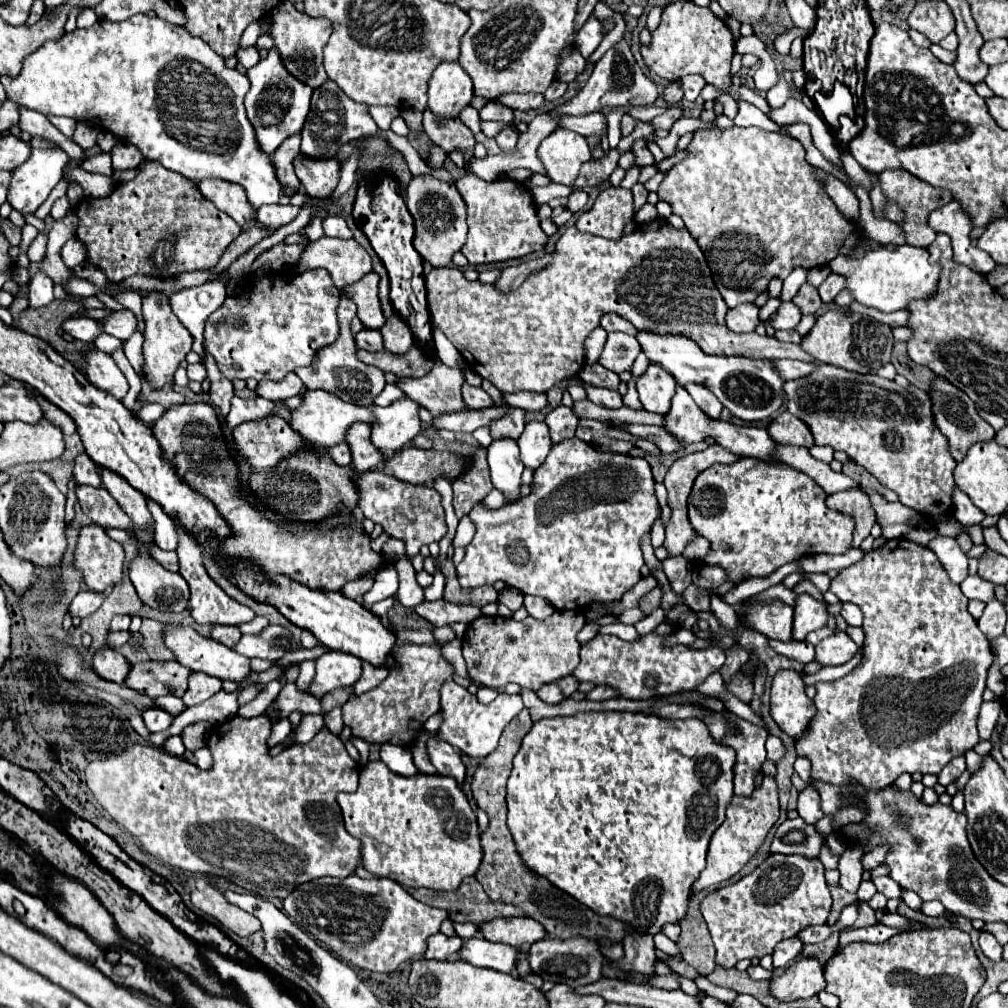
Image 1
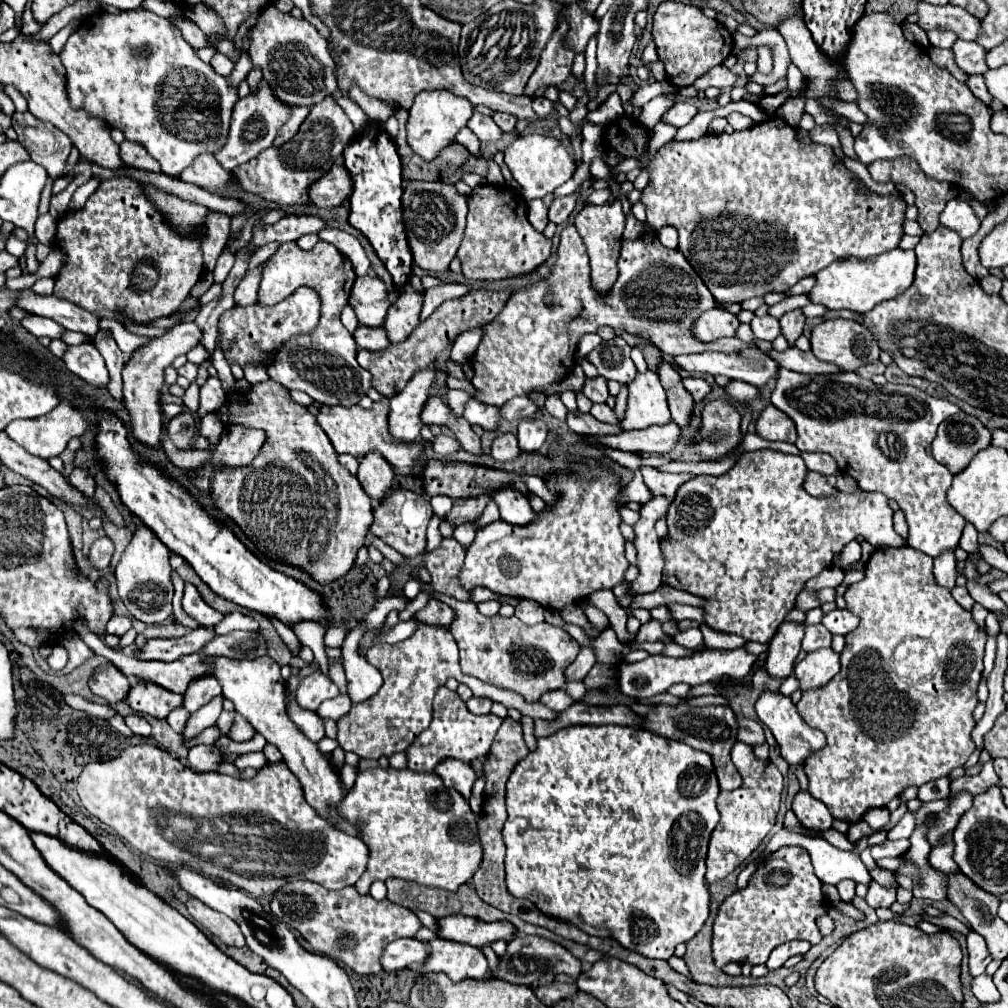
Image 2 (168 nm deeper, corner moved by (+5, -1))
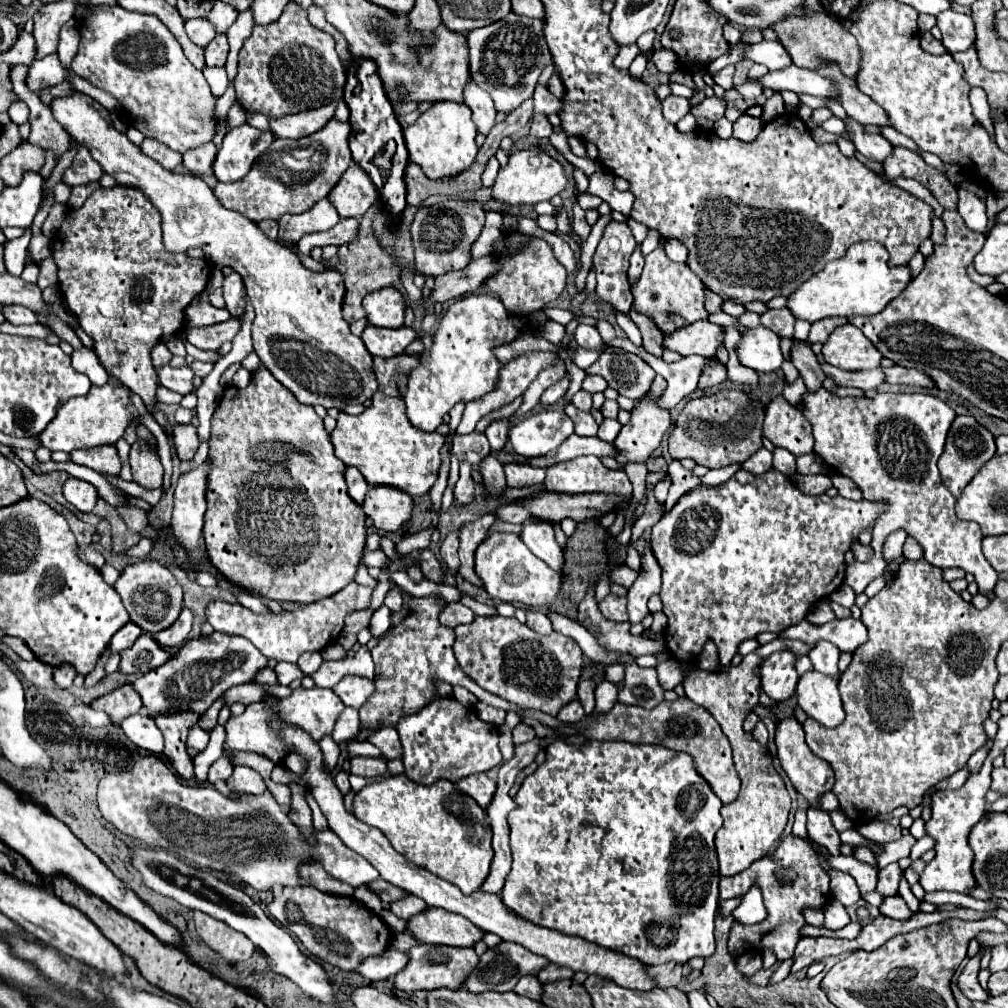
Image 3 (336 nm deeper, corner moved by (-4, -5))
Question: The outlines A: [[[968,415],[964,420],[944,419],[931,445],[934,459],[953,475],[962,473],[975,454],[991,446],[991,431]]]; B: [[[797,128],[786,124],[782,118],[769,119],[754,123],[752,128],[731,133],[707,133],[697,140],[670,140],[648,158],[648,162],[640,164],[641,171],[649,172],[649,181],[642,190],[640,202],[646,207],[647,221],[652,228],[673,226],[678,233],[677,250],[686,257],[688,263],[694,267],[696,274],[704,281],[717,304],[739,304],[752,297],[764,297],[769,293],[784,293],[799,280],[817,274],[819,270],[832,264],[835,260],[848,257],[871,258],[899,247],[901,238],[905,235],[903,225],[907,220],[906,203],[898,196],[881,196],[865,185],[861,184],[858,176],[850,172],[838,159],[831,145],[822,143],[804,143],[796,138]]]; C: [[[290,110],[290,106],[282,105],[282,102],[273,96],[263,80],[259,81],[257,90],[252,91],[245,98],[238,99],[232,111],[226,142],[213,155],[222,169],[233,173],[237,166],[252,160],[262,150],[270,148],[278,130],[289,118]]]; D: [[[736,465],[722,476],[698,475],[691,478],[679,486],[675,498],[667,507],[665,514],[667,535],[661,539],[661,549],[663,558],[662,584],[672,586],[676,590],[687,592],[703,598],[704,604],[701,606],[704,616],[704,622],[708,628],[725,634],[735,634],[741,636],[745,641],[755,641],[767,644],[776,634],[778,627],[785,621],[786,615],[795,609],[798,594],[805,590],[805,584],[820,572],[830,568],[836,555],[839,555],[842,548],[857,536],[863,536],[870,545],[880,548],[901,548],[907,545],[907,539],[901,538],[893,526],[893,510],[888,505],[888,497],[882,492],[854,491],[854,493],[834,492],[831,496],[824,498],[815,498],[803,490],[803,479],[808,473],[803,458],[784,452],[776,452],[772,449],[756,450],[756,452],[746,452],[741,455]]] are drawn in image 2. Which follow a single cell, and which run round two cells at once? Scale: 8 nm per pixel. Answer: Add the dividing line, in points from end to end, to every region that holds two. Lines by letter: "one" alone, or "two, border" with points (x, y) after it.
A: one
B: one
C: one
D: one

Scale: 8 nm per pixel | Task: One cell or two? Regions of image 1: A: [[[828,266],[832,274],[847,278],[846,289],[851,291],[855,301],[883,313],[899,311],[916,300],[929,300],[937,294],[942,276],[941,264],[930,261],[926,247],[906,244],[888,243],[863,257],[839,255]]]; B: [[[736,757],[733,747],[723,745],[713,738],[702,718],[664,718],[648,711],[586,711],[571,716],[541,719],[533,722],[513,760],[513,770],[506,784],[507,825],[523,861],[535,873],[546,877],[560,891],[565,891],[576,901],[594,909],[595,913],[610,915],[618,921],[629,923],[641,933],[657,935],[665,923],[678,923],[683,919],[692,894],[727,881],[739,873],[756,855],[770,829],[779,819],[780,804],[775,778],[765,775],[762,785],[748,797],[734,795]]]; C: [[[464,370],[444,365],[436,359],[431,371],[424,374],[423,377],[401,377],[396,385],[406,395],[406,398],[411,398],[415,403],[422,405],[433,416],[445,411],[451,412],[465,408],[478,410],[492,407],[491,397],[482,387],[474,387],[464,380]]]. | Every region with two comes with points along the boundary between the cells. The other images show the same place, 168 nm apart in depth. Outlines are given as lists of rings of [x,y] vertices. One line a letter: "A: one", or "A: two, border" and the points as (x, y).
A: one
B: two, border (734, 795), (721, 824), (710, 836), (705, 866), (691, 885), (692, 893)
C: two, border (464, 380), (460, 390), (463, 404), (466, 407)

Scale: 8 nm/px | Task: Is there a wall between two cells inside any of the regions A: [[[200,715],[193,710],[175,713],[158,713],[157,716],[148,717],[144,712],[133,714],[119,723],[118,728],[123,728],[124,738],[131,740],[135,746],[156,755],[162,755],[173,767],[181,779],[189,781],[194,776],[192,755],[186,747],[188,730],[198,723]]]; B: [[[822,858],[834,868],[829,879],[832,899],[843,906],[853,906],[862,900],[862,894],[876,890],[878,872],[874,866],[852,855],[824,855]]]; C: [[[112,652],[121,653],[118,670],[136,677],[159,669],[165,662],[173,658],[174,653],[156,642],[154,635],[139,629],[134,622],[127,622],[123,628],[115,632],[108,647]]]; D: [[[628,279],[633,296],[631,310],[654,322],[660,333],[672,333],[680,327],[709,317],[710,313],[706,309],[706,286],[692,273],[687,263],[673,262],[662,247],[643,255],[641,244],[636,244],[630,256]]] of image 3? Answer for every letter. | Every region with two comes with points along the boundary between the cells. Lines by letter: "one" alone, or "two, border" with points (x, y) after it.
A: two, border (152, 717), (156, 727), (163, 736), (163, 755)
B: two, border (834, 871), (841, 870), (851, 876), (861, 894)
C: two, border (144, 632), (129, 647), (119, 652)
D: two, border (644, 255), (640, 274), (631, 286)

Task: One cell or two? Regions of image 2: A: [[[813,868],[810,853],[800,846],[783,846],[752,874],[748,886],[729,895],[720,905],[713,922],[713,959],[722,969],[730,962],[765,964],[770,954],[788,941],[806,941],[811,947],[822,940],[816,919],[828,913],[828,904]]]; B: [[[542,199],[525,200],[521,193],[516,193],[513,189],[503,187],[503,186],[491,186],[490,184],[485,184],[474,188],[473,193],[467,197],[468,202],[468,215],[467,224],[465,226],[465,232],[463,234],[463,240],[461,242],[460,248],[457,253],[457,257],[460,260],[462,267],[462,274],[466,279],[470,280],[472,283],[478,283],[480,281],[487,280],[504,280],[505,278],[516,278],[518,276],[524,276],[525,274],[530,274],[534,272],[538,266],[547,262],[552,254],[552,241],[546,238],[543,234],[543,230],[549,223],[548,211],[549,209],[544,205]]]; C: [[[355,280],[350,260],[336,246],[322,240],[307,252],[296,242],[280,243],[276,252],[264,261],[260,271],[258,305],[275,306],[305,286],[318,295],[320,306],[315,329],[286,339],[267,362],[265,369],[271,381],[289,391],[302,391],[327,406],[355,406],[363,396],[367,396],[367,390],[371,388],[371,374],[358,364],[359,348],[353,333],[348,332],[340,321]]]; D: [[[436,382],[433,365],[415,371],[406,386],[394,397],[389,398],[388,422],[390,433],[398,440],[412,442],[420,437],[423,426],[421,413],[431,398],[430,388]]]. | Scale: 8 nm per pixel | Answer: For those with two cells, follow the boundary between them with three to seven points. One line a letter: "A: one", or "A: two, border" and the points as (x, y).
A: one
B: two, border (527, 201), (527, 220), (542, 233)
C: one
D: one

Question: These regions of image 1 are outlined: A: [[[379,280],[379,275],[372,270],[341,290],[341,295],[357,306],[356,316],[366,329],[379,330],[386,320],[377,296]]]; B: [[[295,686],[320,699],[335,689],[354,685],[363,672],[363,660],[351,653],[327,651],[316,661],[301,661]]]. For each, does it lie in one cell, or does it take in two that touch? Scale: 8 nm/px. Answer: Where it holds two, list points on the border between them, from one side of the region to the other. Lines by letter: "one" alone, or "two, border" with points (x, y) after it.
A: one
B: two, border (314, 662), (315, 674), (310, 692)

